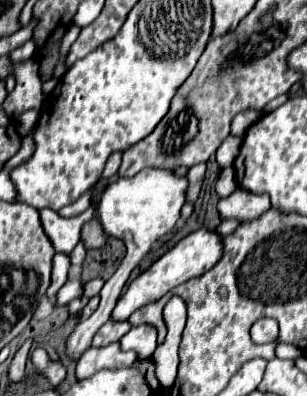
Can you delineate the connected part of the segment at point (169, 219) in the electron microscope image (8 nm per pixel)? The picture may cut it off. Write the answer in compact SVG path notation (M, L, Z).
M143 169L141 173L137 173L133 177L119 177L115 183L109 181L103 187L99 205L97 205L101 225L107 235L117 237L127 245L127 253L125 253L123 263L115 271L115 275L109 281L105 281L105 285L101 289L101 303L99 303L97 311L89 319L81 321L73 329L73 333L67 337L67 357L77 361L91 347L91 339L97 333L97 329L111 319L111 311L113 311L133 267L147 255L151 245L159 237L169 233L175 227L175 223L179 221L179 211L185 205L185 191L187 191L185 177L175 177L171 171L161 171L161 169Z

